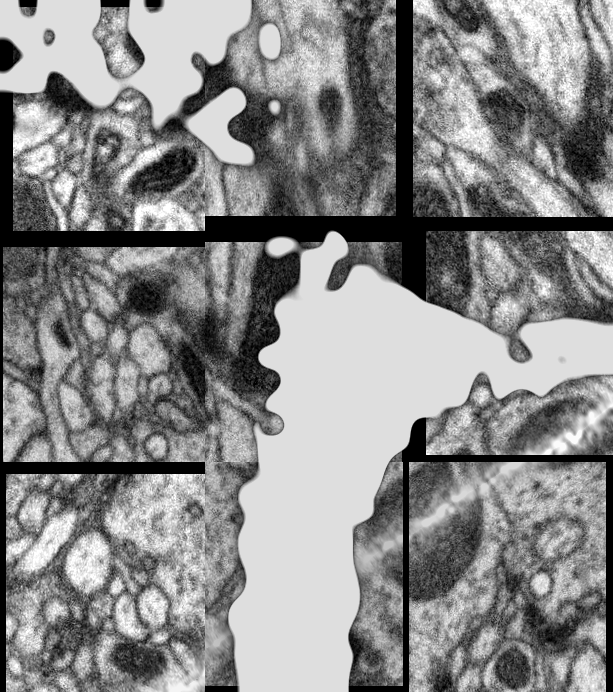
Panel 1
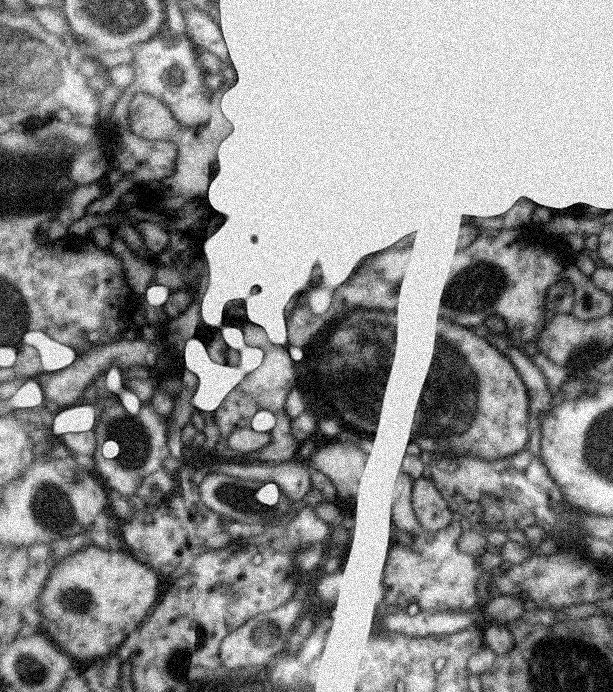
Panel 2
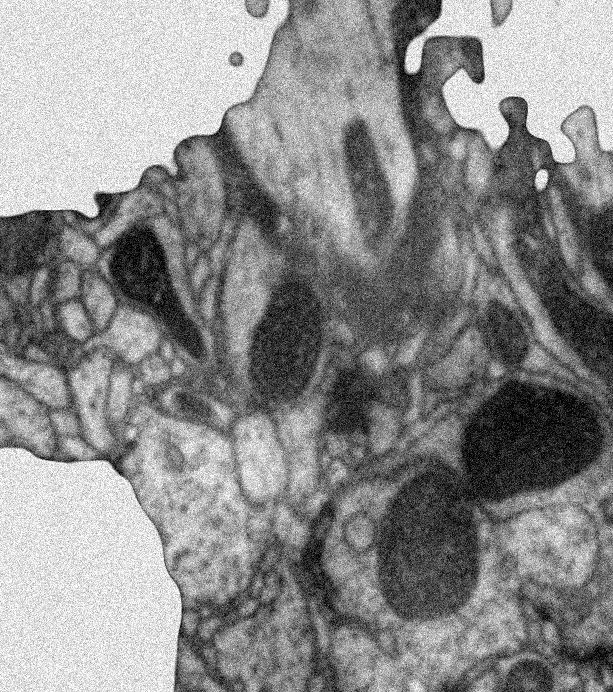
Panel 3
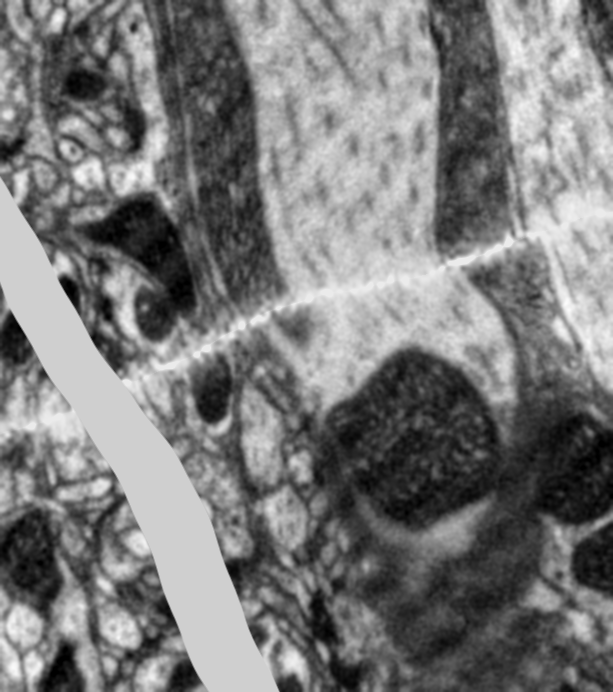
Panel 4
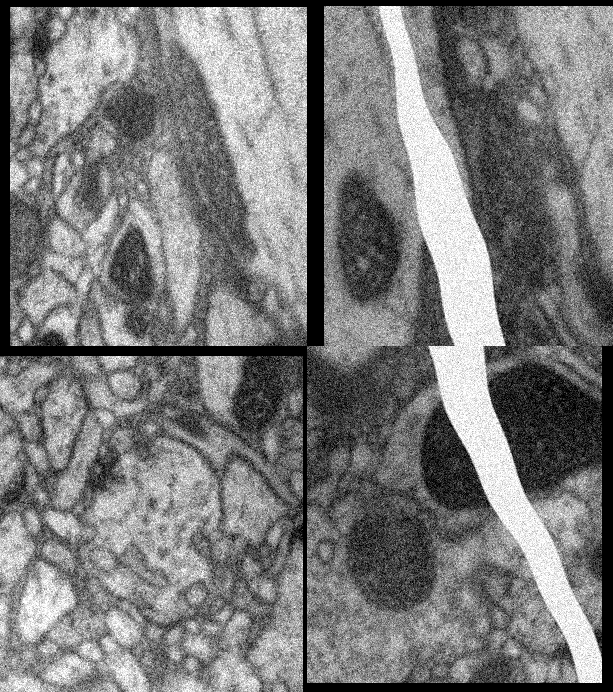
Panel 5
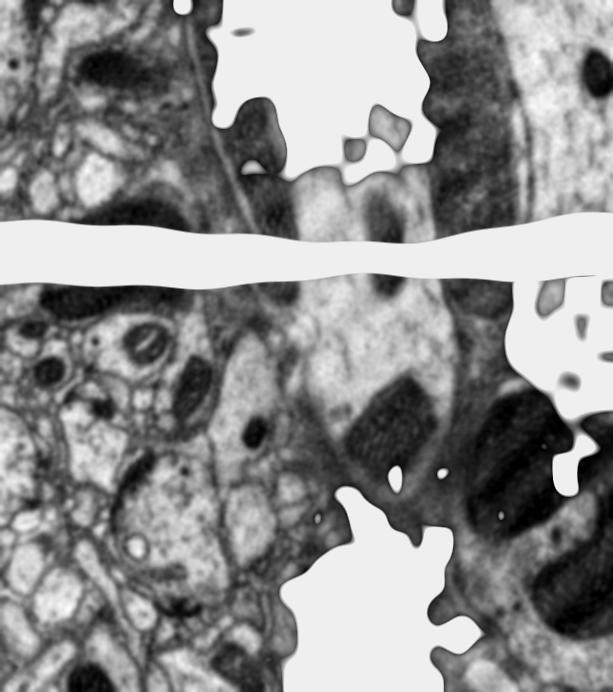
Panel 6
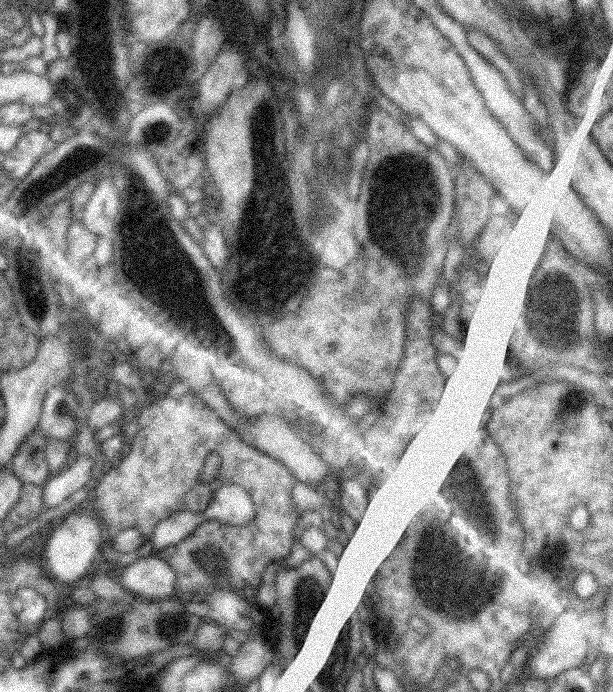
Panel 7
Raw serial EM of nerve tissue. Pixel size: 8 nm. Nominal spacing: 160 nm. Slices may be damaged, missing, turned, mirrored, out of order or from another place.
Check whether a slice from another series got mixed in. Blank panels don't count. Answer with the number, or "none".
2

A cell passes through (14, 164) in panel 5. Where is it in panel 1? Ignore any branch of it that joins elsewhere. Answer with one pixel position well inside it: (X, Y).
(35, 162)

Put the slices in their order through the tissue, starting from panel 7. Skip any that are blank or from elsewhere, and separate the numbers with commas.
7, 1, 3, 5, 6, 4

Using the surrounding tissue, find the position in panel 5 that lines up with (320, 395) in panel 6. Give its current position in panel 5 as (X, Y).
(295, 392)

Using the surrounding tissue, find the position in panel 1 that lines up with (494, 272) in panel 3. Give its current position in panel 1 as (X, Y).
(504, 269)

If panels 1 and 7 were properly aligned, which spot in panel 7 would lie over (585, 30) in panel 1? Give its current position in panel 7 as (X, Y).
(587, 19)

